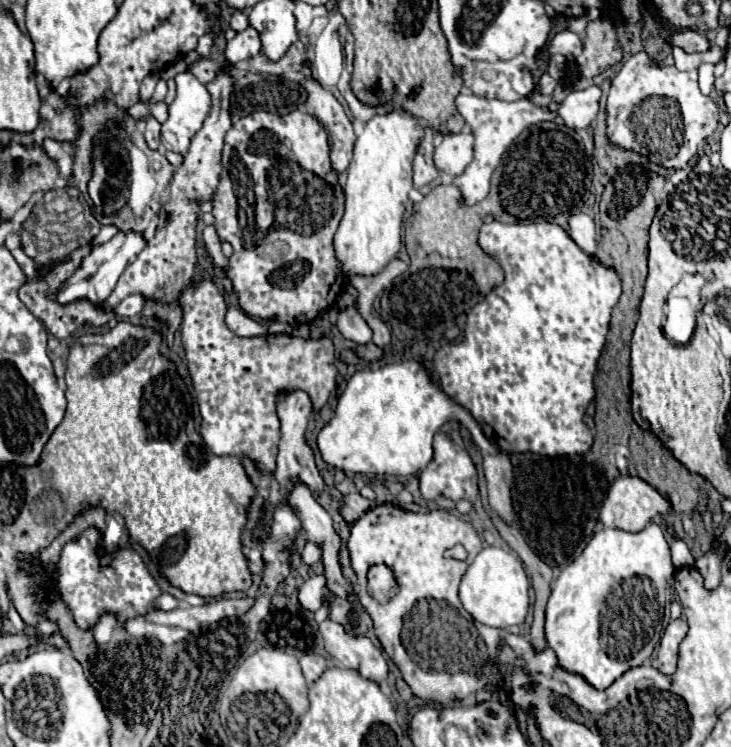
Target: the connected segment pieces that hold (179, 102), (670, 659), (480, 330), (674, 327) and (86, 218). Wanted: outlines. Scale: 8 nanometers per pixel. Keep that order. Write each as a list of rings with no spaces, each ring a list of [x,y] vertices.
[[[190,72],[176,78],[176,100],[168,108],[168,120],[162,124],[162,146],[172,152],[184,154],[192,136],[200,130],[208,116],[210,94],[206,86]]]
[[[684,618],[672,620],[660,640],[658,648],[658,670],[662,674],[674,674],[676,672],[676,660],[678,660],[678,646],[688,634],[688,624]]]
[[[490,222],[490,224],[482,226],[478,244],[484,248],[484,252],[490,252],[500,262],[506,278],[504,278],[502,286],[496,286],[480,304],[476,304],[470,310],[462,338],[444,344],[434,354],[432,364],[434,364],[434,370],[440,376],[440,384],[442,384],[444,392],[454,402],[464,406],[476,418],[476,422],[484,428],[484,432],[490,434],[490,440],[500,448],[502,454],[534,452],[534,454],[542,454],[542,456],[560,456],[560,454],[584,454],[584,452],[588,452],[590,446],[592,446],[592,432],[584,424],[584,414],[586,414],[586,408],[594,400],[594,394],[596,394],[594,392],[594,376],[598,374],[598,360],[600,360],[602,348],[606,344],[612,308],[616,306],[616,302],[622,294],[620,280],[618,280],[616,272],[610,270],[610,268],[604,268],[602,264],[598,264],[596,258],[584,254],[560,226],[550,222],[524,222],[524,224],[512,224],[512,226],[502,224],[502,222]]]
[[[688,274],[668,294],[664,334],[676,344],[686,344],[696,328],[696,312],[700,310],[700,288],[704,286],[704,282],[704,276]]]
[[[68,186],[64,190],[52,190],[44,194],[44,200],[40,200],[34,208],[38,210],[34,210],[30,218],[26,218],[26,222],[22,224],[20,242],[22,250],[30,258],[34,258],[36,264],[50,264],[54,260],[64,260],[72,250],[88,244],[100,232],[100,222],[94,218],[92,208],[88,206],[78,188]]]

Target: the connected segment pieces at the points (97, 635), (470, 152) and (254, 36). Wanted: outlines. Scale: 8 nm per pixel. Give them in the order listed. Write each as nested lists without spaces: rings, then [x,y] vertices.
[[[104,616],[104,620],[100,620],[100,624],[94,628],[94,642],[98,646],[108,644],[112,638],[112,616]]]
[[[470,130],[446,134],[434,154],[438,170],[448,172],[450,176],[462,174],[472,160],[474,160],[474,136]]]
[[[250,26],[244,32],[238,32],[236,38],[226,42],[224,56],[228,62],[238,64],[238,62],[244,62],[244,60],[250,60],[252,56],[256,56],[260,52],[260,48],[262,48],[260,32],[256,32],[256,28]]]

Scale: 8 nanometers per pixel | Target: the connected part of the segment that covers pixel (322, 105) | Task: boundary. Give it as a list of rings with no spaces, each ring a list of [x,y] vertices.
[[[304,66],[300,74],[304,76],[298,84],[306,90],[306,102],[304,102],[306,112],[314,116],[320,122],[320,126],[324,126],[324,130],[328,132],[332,170],[336,174],[342,174],[348,170],[352,158],[352,146],[356,140],[352,122],[344,106],[334,98],[334,94],[324,90],[320,82],[312,78],[310,66]]]

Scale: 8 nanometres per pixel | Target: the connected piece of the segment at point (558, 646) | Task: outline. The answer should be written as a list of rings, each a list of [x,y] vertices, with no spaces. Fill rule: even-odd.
[[[650,522],[640,532],[624,532],[618,528],[598,530],[584,548],[584,552],[560,572],[560,576],[552,586],[552,596],[546,606],[546,640],[548,646],[556,652],[560,666],[584,676],[598,690],[608,688],[630,668],[642,666],[650,658],[654,646],[660,640],[662,612],[658,608],[665,606],[665,592],[669,586],[668,580],[672,576],[674,576],[674,564],[670,558],[670,546],[658,524]],[[644,578],[652,580],[650,586],[652,600],[640,598],[640,596],[650,596],[650,592],[644,590],[642,586]],[[596,648],[604,648],[606,656],[592,656],[590,652]]]

